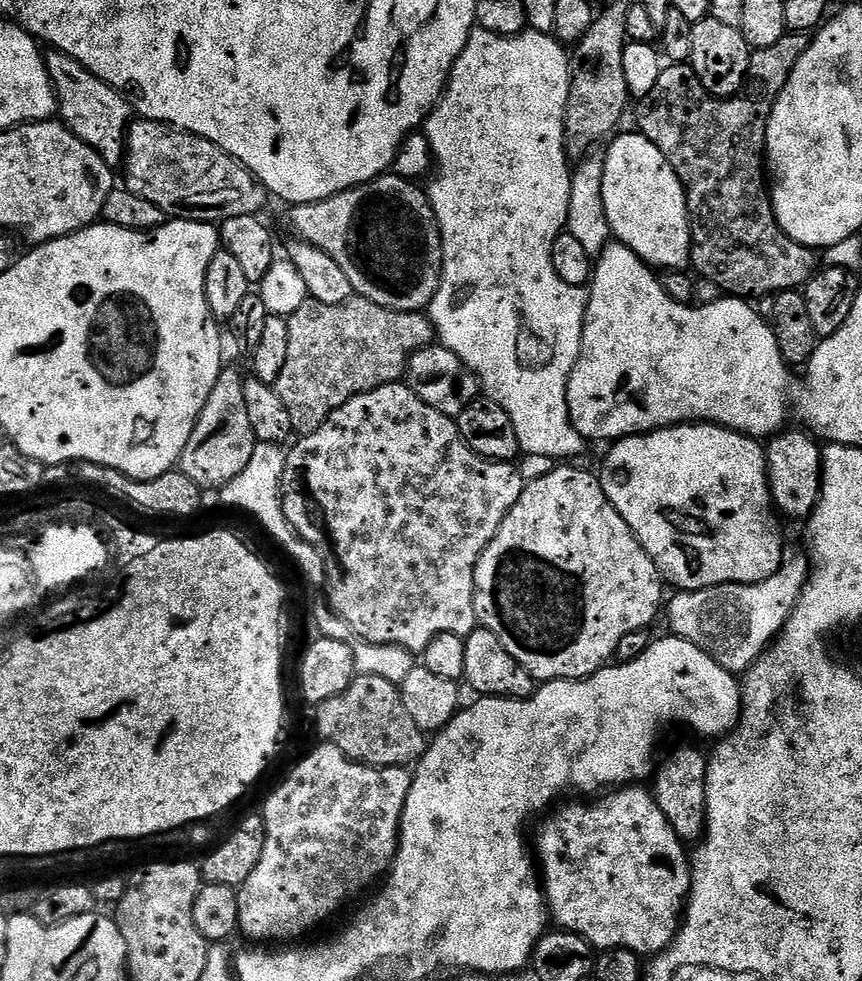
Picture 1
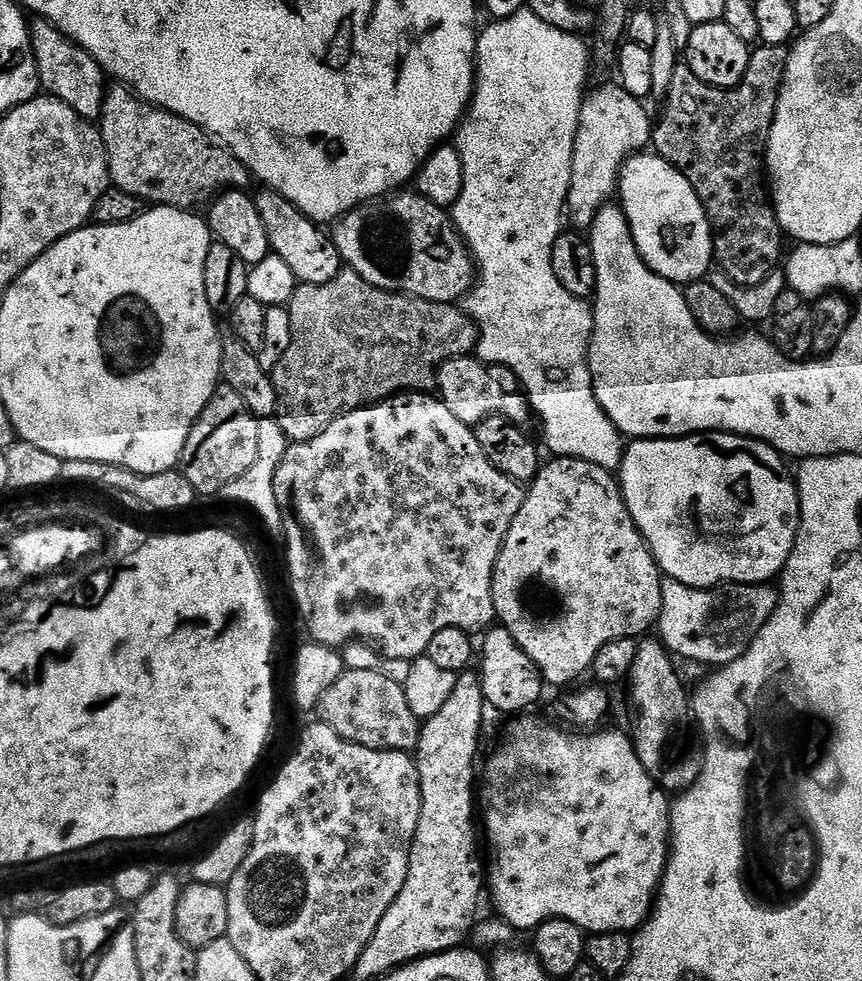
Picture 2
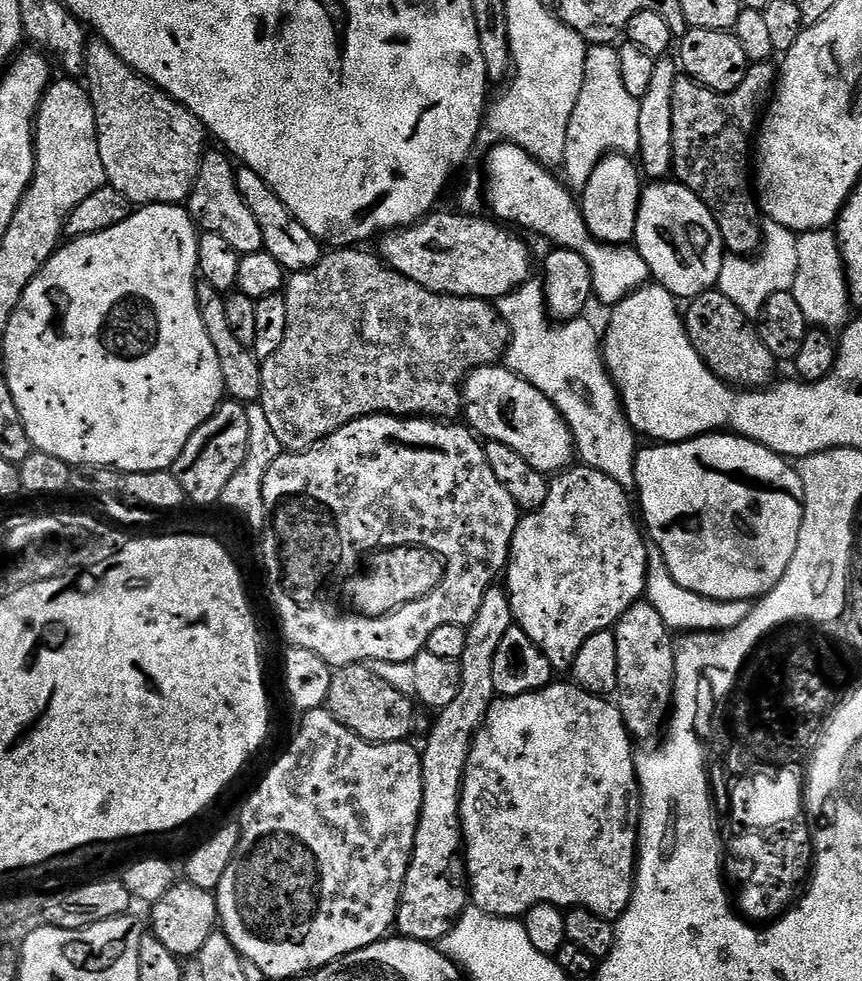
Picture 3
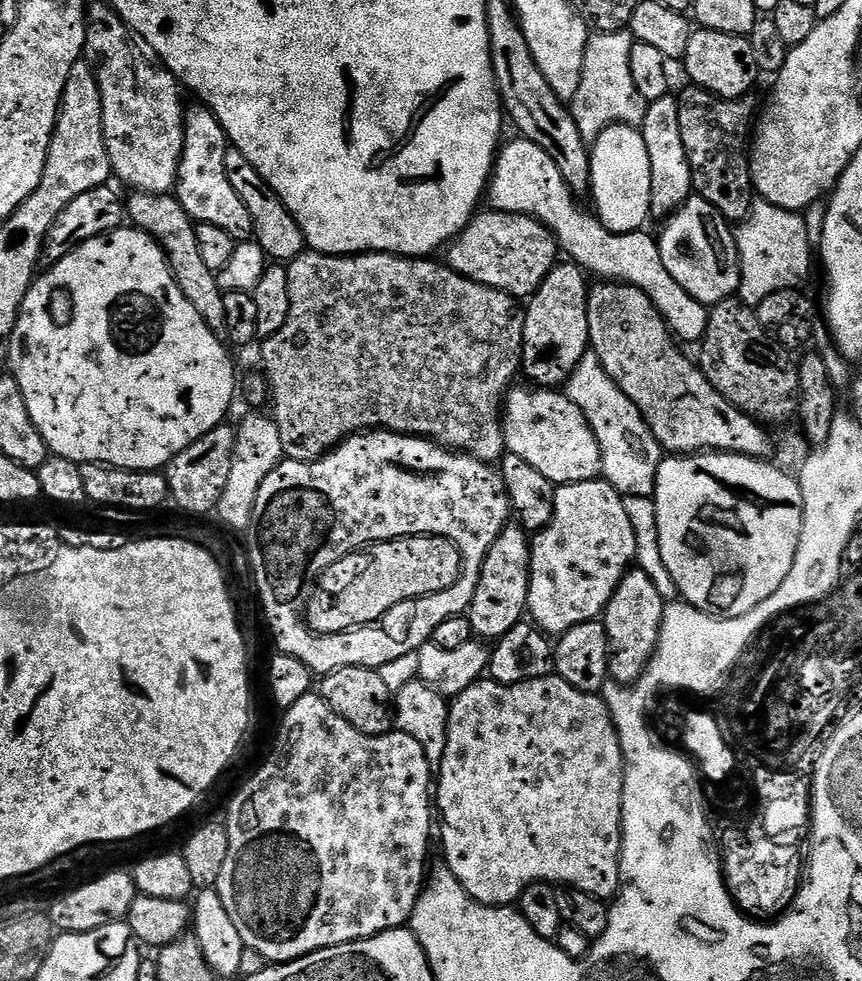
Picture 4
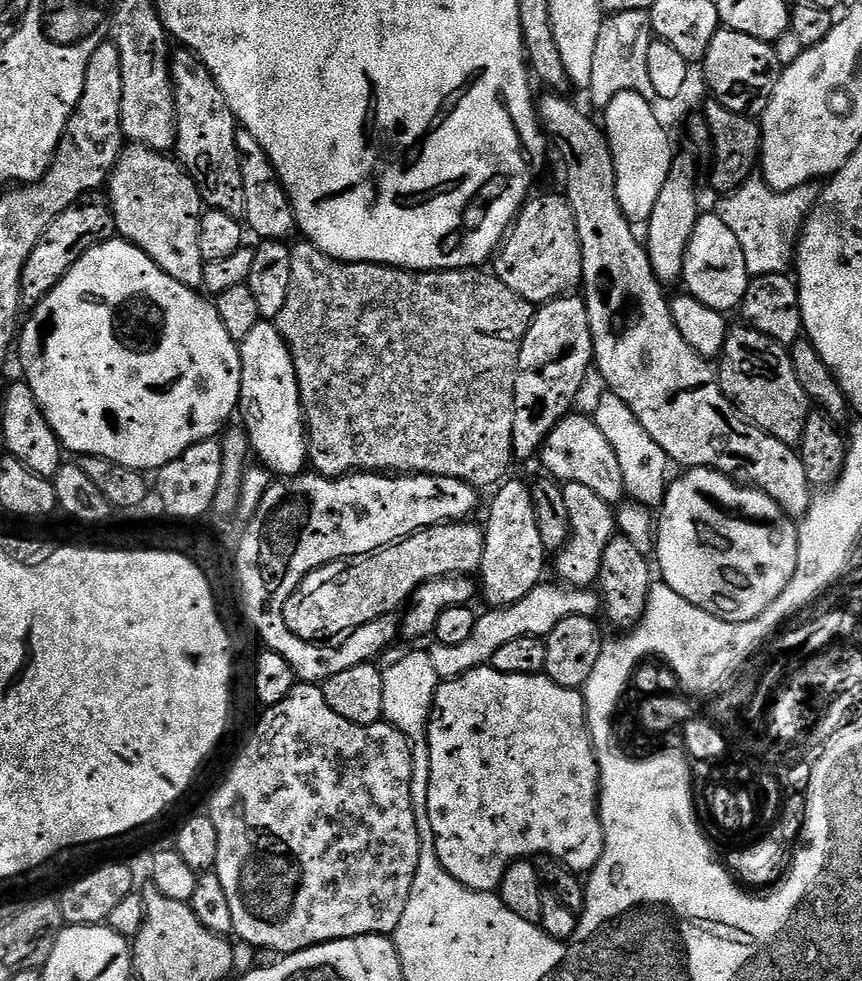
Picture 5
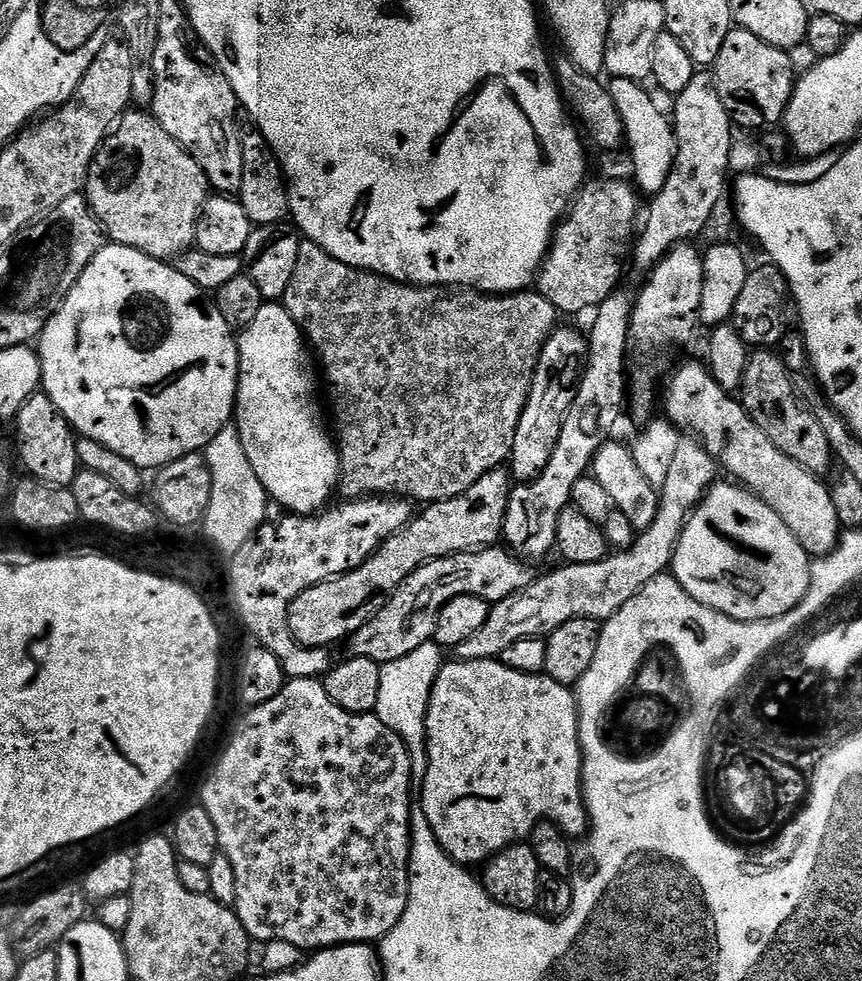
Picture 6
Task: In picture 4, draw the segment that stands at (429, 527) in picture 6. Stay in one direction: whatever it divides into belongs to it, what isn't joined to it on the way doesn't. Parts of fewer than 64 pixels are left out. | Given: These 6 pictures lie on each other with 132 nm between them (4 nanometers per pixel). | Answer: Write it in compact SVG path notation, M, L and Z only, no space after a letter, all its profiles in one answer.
M406 536L402 540L385 540L383 542L377 543L375 547L371 549L372 561L353 578L349 584L344 584L336 593L331 596L328 592L316 592L312 597L309 595L306 600L306 623L309 630L315 632L318 636L340 636L341 634L351 633L353 630L360 630L363 624L372 624L375 620L380 620L383 618L387 612L392 612L395 610L399 604L404 604L407 600L420 600L423 596L432 596L428 598L436 598L441 594L447 593L450 586L454 586L454 582L458 582L460 577L460 551L454 546L454 542L450 542L444 536Z

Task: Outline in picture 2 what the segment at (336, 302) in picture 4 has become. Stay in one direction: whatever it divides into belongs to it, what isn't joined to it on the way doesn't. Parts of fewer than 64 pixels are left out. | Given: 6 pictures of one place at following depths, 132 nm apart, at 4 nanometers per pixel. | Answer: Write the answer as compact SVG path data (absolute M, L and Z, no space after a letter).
M341 270L338 278L325 284L297 283L294 294L286 307L290 314L290 347L286 350L282 362L278 362L278 366L271 374L278 394L275 420L285 431L292 444L301 444L322 434L322 430L329 422L354 411L355 408L366 408L369 404L379 404L381 400L386 400L389 396L398 396L401 392L428 392L435 389L436 374L442 365L447 360L469 355L475 349L478 339L477 321L471 320L463 307L456 304L430 302L422 298L406 296L403 292L387 292L378 286L370 286L370 282L366 282L358 273L351 270Z

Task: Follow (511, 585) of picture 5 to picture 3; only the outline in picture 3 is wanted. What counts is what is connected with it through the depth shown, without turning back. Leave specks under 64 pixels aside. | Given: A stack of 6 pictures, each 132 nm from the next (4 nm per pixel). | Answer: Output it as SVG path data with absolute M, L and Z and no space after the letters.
M493 586L482 598L482 606L478 606L478 614L472 624L467 625L466 651L458 661L460 666L460 685L458 694L450 706L439 709L435 713L436 721L428 732L428 745L422 748L420 761L424 778L424 798L418 830L414 838L412 861L406 870L406 882L402 890L402 898L398 906L398 914L394 925L395 931L406 940L423 940L425 942L440 942L450 934L456 920L470 904L470 885L466 875L466 865L461 859L464 851L464 831L460 821L460 795L464 786L464 771L470 758L472 739L480 728L480 723L486 718L488 707L497 699L494 690L494 653L506 630L514 626L512 607L508 601L508 593L503 587Z

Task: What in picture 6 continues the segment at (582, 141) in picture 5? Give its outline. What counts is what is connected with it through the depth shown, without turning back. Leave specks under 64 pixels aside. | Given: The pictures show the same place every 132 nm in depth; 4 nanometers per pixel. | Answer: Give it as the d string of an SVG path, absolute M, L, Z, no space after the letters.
M703 363L684 364L673 374L668 393L662 396L662 408L663 404L668 411L665 412L667 419L681 430L687 429L689 424L696 431L693 432L695 439L717 460L719 467L723 471L725 468L733 481L765 500L776 511L809 557L824 557L835 551L841 540L842 525L838 510L834 510L831 487L821 477L798 466L794 458L786 458L748 417L739 399L724 391Z

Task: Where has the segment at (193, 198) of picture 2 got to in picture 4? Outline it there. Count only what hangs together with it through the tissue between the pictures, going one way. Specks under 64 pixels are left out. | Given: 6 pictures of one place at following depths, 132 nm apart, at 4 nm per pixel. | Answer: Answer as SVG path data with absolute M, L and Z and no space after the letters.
M106 2L87 5L86 19L88 29L84 51L87 63L92 65L100 87L104 141L108 161L112 163L112 176L124 184L129 184L136 192L171 193L180 178L180 159L184 149L186 104L180 101L181 85L167 68L157 66L151 59L148 61L146 57L140 56L139 50L132 45L133 37L128 25Z

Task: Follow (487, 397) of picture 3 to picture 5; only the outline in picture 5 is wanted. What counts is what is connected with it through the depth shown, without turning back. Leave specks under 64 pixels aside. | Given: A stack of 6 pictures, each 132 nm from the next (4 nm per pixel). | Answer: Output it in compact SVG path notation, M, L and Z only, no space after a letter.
M569 414L554 426L548 441L542 449L545 473L551 474L564 484L577 484L594 490L598 498L608 504L619 505L625 499L622 466L618 466L618 454L614 454L614 446L606 442L606 434L596 428L595 419Z

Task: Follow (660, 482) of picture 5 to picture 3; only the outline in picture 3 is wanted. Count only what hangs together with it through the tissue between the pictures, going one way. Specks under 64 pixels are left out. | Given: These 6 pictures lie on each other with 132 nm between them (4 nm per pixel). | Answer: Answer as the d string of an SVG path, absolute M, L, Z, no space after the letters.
M529 278L521 288L501 298L498 307L500 316L508 321L510 329L506 353L507 367L519 372L525 380L530 381L538 390L542 390L542 394L546 394L546 398L550 398L554 406L558 406L558 410L566 418L572 431L579 459L587 467L614 478L614 482L618 482L626 490L635 489L638 433L629 422L627 413L624 412L620 393L617 392L616 384L604 364L601 333L599 331L596 333L595 326L588 321L588 318L553 322L544 303L543 283L536 278Z

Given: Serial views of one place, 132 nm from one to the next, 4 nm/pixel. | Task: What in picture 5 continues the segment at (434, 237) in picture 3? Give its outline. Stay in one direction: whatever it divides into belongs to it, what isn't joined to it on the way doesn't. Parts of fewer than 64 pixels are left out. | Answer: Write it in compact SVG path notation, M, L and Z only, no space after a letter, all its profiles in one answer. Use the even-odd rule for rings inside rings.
M567 195L536 196L516 214L495 257L494 274L533 306L575 293L584 279L582 246ZM536 196L536 197L535 197Z

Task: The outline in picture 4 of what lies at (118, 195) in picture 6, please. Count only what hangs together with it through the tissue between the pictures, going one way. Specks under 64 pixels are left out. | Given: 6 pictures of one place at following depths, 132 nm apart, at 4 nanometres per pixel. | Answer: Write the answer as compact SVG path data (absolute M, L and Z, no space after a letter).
M136 192L126 200L126 216L141 232L148 233L156 239L164 251L164 258L172 268L172 276L178 282L182 294L186 294L186 302L202 314L206 326L217 334L223 333L226 326L226 305L222 303L225 292L220 289L216 281L216 273L206 266L202 253L198 250L196 224L186 214L179 200L172 194L149 194Z

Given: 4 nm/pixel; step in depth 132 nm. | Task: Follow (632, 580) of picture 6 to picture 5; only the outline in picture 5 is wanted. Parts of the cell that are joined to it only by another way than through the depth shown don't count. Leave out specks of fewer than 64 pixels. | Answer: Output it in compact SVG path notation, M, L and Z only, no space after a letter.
M563 582L548 583L540 583L534 590L530 590L530 594L526 594L526 598L510 606L485 611L485 616L484 613L477 615L476 625L474 631L470 633L470 638L458 642L458 646L433 643L432 648L427 649L427 653L430 662L434 662L434 670L441 681L453 680L475 668L491 665L494 654L498 654L498 649L506 646L506 642L514 642L514 638L527 636L546 638L550 630L554 630L554 626L562 622L562 618L595 617L601 611L601 597L592 588L573 588Z

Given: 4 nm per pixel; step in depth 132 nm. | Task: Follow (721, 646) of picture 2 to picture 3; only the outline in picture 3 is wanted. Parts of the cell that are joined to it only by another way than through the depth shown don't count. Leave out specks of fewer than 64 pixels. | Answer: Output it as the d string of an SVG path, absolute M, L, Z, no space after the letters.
M656 544L648 545L647 590L645 592L647 603L654 606L662 620L666 622L673 632L729 632L734 626L742 626L746 622L750 611L747 600L711 600L702 594L694 594L685 587L678 586L662 558L661 551Z

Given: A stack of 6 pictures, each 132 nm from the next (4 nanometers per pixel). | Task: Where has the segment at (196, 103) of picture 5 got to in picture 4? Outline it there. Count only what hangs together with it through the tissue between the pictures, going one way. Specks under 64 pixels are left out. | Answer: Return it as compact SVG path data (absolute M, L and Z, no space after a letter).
M189 107L184 118L184 149L180 159L180 178L176 181L174 195L192 221L218 226L237 242L253 239L250 210L242 206L242 198L234 194L234 186L230 186L226 178L224 163L230 147L228 136L209 108L195 107Z

